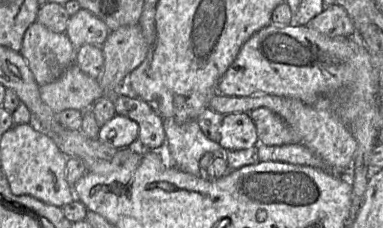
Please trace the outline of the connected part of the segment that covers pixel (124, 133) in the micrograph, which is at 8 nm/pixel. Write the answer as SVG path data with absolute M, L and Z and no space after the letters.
M115 115L99 131L98 139L114 148L137 145L139 125L128 117Z

